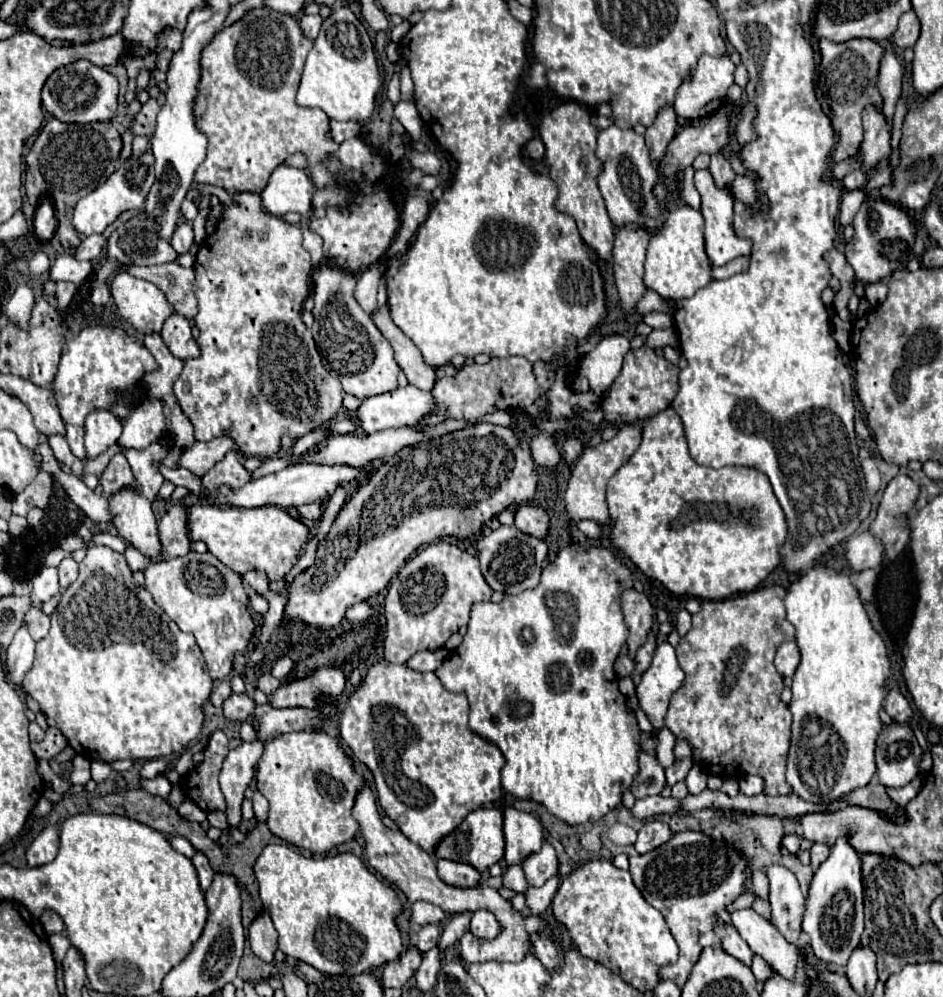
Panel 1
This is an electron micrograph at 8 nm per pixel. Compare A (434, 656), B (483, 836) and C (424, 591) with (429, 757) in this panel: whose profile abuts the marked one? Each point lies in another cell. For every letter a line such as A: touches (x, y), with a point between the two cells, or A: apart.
A: touches (418, 669)
B: touches (455, 828)
C: touches (392, 661)

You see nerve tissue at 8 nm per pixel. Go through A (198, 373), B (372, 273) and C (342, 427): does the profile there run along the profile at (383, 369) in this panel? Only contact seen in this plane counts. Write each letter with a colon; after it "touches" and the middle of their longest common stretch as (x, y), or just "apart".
A: touches (322, 363)
B: touches (362, 308)
C: apart

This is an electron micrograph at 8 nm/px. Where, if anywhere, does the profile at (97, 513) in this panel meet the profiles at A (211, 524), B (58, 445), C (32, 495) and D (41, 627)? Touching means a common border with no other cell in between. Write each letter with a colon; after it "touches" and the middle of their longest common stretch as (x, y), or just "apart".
A: apart
B: touches (54, 455)
C: touches (47, 473)
D: apart

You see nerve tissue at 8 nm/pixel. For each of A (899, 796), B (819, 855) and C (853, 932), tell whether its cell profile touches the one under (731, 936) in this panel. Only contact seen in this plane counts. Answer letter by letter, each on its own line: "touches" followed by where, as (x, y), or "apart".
A: apart
B: apart
C: apart

